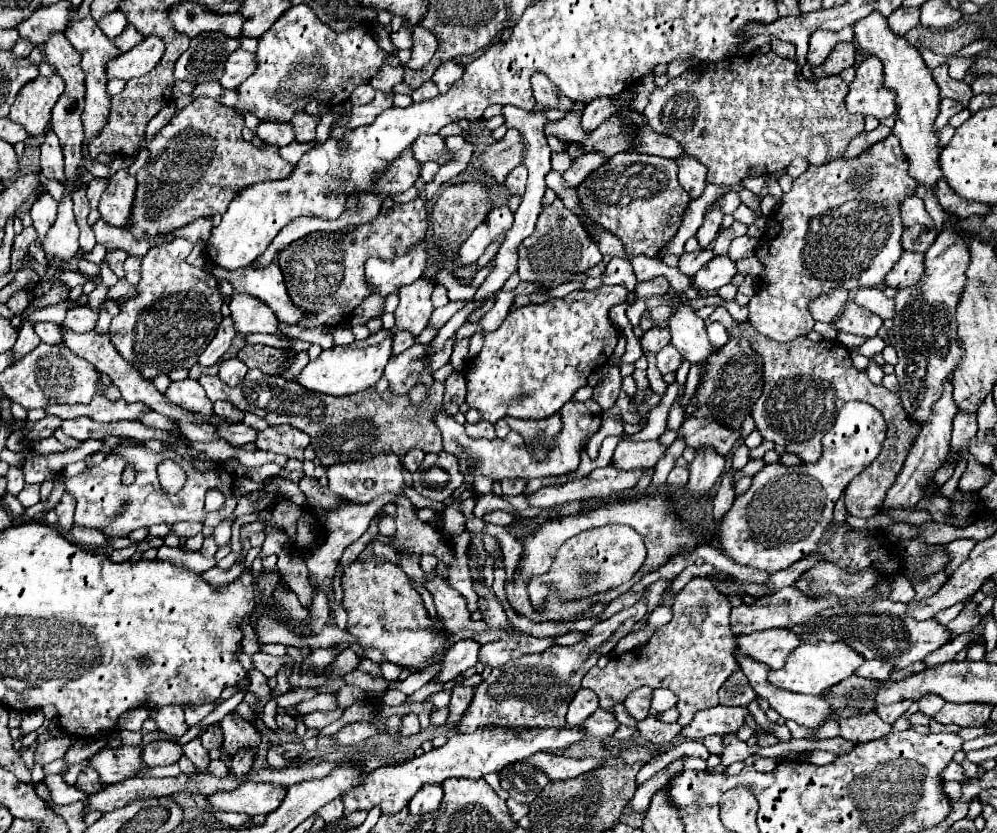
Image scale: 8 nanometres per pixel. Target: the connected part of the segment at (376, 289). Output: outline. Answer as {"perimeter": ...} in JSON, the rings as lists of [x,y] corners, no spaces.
{"perimeter":[[[419,243],[405,257],[391,261],[369,259],[365,263],[365,279],[375,295],[387,297],[403,285],[415,283],[427,269],[427,245]]]}

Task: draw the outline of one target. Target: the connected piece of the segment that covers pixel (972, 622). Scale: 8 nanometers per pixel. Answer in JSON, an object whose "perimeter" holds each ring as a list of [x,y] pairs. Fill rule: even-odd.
{"perimeter":[[[979,603],[975,607],[965,607],[959,613],[959,617],[955,617],[951,623],[947,623],[947,629],[953,633],[953,637],[957,637],[981,623],[981,615],[977,613],[977,607],[979,607]]]}

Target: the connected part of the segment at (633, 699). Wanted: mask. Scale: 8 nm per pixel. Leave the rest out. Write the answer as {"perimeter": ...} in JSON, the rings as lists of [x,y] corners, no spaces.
{"perimeter":[[[637,689],[631,693],[631,697],[625,699],[625,709],[637,719],[637,721],[643,721],[647,715],[649,715],[649,699],[651,699],[651,693],[653,689]]]}

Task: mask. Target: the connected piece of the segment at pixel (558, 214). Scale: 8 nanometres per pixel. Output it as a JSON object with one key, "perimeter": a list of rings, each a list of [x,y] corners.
{"perimeter":[[[557,197],[553,203],[541,207],[535,231],[521,243],[519,277],[521,281],[531,281],[545,289],[553,289],[565,281],[571,281],[575,275],[595,267],[597,263],[601,263],[601,259],[603,255],[587,233],[583,221],[575,213],[571,213]]]}

